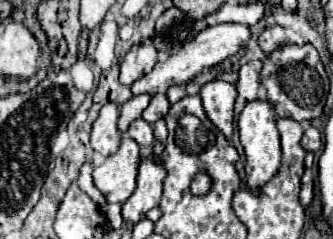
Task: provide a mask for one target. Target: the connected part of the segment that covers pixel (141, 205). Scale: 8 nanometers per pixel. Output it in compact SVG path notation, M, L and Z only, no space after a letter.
M148 151L142 155L136 177L136 191L122 205L122 217L126 223L138 223L146 217L148 209L158 207L162 197L162 183L166 177L166 169L162 167L162 159L154 159Z

